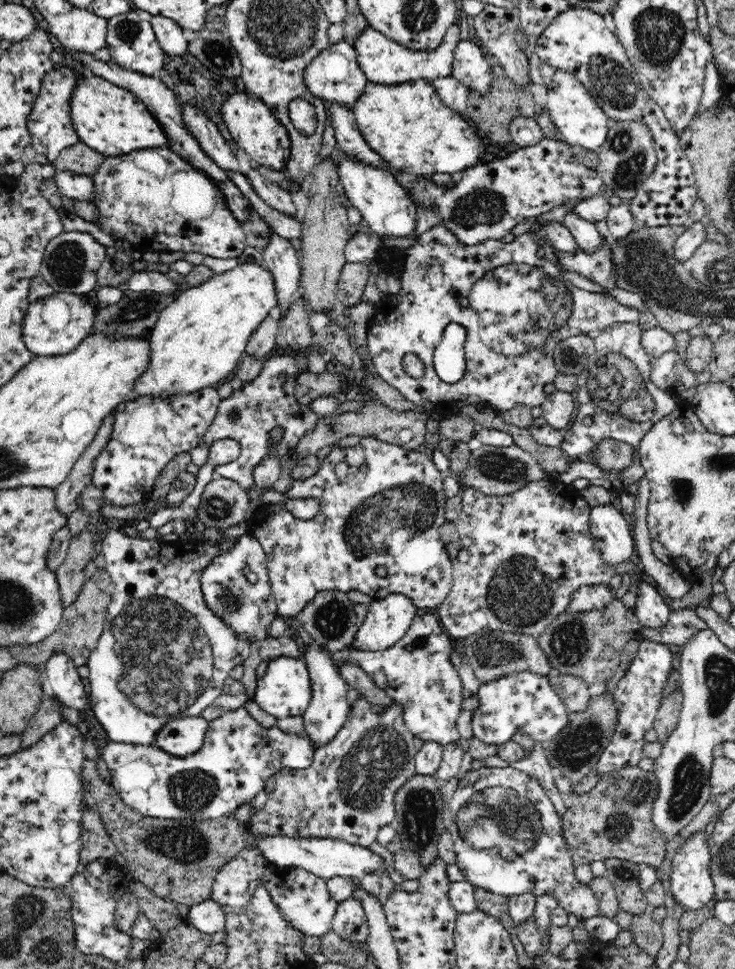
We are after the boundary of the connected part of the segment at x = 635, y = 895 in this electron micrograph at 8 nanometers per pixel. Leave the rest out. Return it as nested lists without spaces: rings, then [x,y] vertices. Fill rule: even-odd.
[[[606,860],[605,877],[613,885],[619,909],[630,916],[640,916],[647,908],[645,892],[640,885],[639,866],[626,860]]]

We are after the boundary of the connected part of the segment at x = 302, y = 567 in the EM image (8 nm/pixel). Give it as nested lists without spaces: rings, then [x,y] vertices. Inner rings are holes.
[[[374,437],[363,438],[359,444],[352,448],[333,447],[330,452],[324,453],[322,466],[317,473],[303,480],[293,480],[291,486],[286,492],[282,492],[284,498],[276,504],[271,502],[262,503],[256,511],[252,512],[248,517],[247,535],[258,540],[262,549],[267,556],[267,567],[269,570],[270,584],[272,587],[273,596],[277,604],[277,609],[280,616],[297,616],[303,609],[305,604],[308,604],[317,592],[325,590],[340,590],[342,592],[350,592],[350,590],[359,590],[376,601],[386,598],[390,594],[404,594],[410,598],[410,602],[418,608],[428,608],[434,610],[438,605],[443,603],[443,600],[448,596],[453,585],[453,562],[449,552],[445,549],[444,543],[439,540],[440,528],[445,524],[444,502],[445,495],[442,489],[443,473],[438,470],[433,464],[431,456],[426,452],[426,449],[409,450],[395,446],[394,444],[386,444]],[[317,498],[321,500],[322,510],[317,517],[313,519],[298,519],[293,516],[290,510],[286,508],[285,502],[288,499],[308,499]],[[383,566],[386,568],[386,574],[380,576],[376,573],[376,569]]]

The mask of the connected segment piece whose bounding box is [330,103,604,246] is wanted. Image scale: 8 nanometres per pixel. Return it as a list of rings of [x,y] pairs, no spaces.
[[[332,103],[330,114],[332,126],[335,129],[335,140],[345,155],[360,163],[364,163],[364,165],[368,165],[368,167],[390,171],[396,177],[398,185],[409,194],[416,209],[422,207],[433,210],[440,218],[438,225],[444,225],[446,231],[454,234],[454,238],[458,239],[462,245],[476,246],[486,241],[500,240],[523,220],[537,218],[540,214],[550,212],[556,206],[562,206],[568,200],[578,202],[598,196],[601,194],[602,188],[604,188],[603,180],[596,170],[588,168],[576,158],[577,148],[575,146],[566,143],[562,138],[558,140],[557,138],[548,138],[547,136],[544,136],[540,142],[536,142],[532,146],[519,147],[503,157],[500,156],[488,162],[478,162],[475,166],[462,171],[460,180],[452,180],[452,182],[455,182],[452,187],[439,187],[435,182],[424,178],[423,175],[408,174],[397,170],[387,160],[384,160],[378,152],[372,150],[362,136],[352,110]]]

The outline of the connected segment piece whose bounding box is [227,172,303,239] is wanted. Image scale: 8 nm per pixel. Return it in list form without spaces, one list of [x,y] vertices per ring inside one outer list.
[[[229,172],[227,175],[240,188],[250,200],[250,204],[254,211],[258,213],[260,219],[266,222],[273,233],[284,239],[300,239],[303,233],[303,221],[298,220],[291,214],[280,212],[276,208],[268,206],[261,197],[258,197],[252,186],[248,183],[246,176],[240,172]]]

